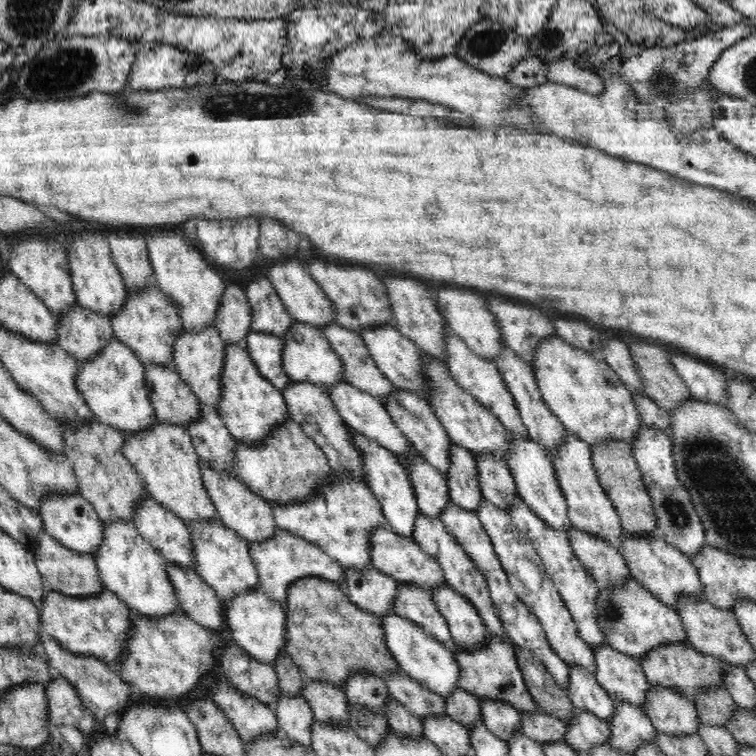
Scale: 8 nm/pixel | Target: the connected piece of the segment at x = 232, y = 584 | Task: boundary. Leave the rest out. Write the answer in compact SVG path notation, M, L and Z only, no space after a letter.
M221 522L193 523L188 526L191 530L194 555L197 561L195 571L216 592L220 600L234 599L260 589L258 570L253 562L248 541Z

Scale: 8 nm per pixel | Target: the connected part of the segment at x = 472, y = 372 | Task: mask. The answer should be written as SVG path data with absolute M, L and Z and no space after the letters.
M446 332L446 349L448 349L447 369L451 377L464 390L468 391L484 408L487 408L514 436L529 438L528 429L520 418L520 411L516 407L516 401L512 393L506 387L506 381L502 379L500 370L493 361L488 361L468 348L468 345L452 332Z

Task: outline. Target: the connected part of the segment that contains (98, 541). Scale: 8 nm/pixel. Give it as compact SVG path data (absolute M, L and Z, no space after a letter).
M48 494L42 498L40 517L45 525L47 534L70 550L94 555L104 543L105 528L96 509L82 495Z

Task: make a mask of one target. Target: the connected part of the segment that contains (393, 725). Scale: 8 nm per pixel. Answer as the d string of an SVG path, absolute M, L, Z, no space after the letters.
M388 696L386 704L384 704L384 716L386 716L391 730L394 730L396 734L408 738L425 737L422 720L392 696Z

